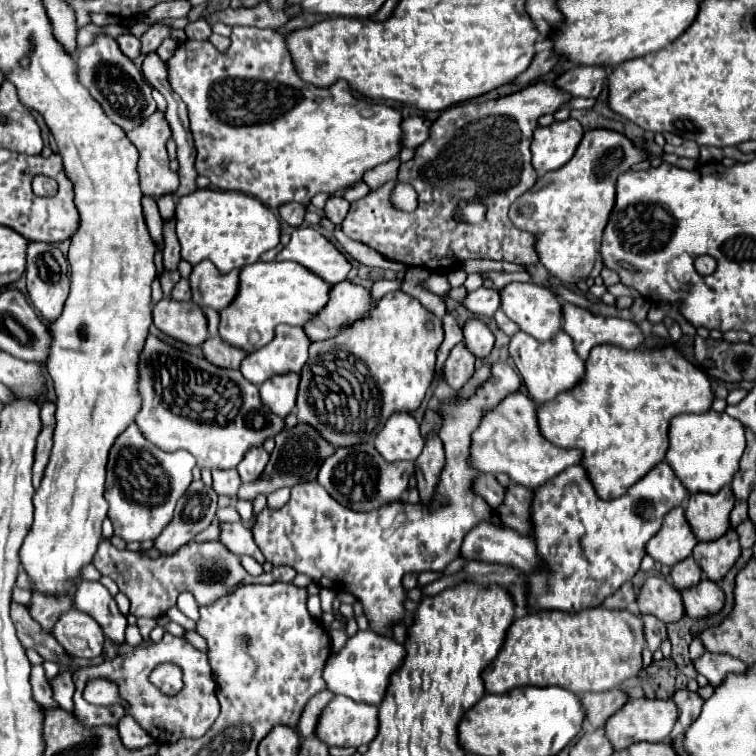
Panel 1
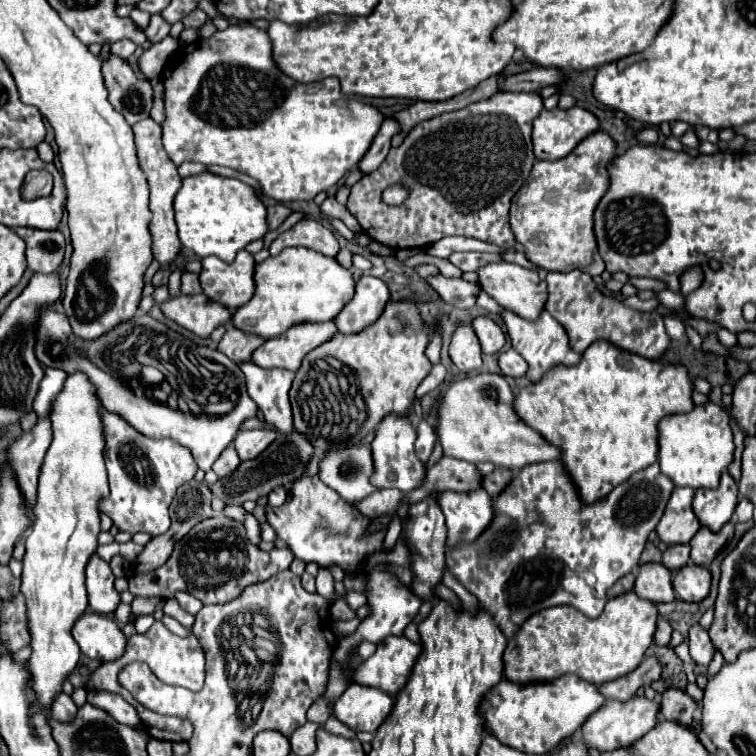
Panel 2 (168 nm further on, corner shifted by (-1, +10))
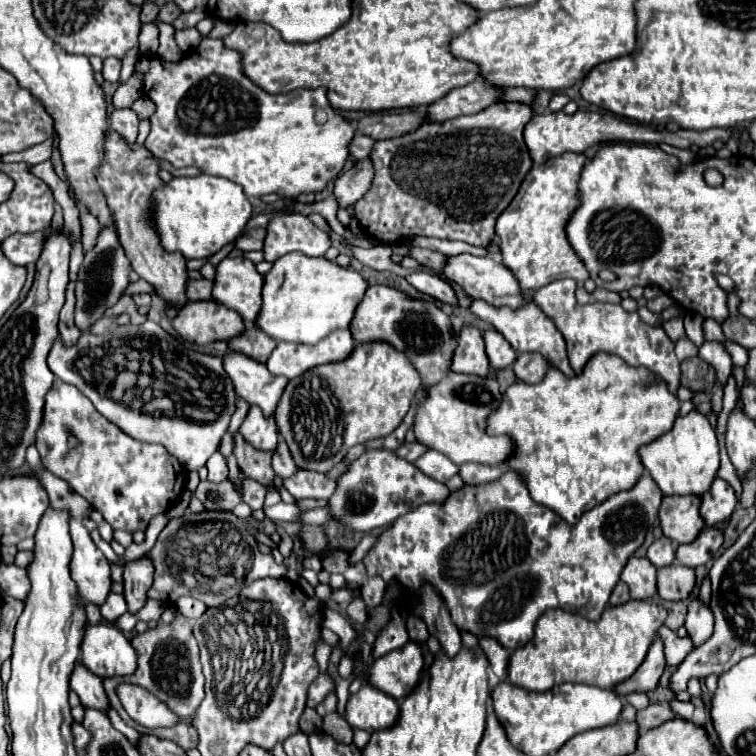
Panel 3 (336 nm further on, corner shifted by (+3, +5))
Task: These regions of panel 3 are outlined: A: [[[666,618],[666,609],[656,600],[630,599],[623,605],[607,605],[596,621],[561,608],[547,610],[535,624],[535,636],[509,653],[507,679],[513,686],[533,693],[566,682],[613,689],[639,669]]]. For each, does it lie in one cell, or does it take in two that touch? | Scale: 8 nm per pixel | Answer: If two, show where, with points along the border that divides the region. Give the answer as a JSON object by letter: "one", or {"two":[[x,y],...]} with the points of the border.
{"A":"one"}

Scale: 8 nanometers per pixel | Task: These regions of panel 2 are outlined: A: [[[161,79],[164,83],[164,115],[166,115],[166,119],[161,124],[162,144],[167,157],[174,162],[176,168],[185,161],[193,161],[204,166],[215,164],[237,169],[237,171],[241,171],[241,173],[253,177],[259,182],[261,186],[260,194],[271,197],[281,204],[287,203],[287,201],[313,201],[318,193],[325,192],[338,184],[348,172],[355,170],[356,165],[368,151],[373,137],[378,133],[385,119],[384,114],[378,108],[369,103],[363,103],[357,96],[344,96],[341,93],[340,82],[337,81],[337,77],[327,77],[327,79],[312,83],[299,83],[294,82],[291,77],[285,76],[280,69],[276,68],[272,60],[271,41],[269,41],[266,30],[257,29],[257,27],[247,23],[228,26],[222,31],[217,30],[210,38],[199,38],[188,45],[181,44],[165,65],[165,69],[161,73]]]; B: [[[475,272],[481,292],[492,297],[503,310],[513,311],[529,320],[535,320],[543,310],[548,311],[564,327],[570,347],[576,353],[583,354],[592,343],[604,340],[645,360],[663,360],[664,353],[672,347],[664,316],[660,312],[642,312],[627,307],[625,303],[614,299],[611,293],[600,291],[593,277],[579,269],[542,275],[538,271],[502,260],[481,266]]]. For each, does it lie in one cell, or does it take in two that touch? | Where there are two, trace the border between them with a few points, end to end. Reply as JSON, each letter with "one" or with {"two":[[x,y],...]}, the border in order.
{"A":"one","B":{"two":[[543,275],[547,290],[547,299],[543,305],[544,309]]}}

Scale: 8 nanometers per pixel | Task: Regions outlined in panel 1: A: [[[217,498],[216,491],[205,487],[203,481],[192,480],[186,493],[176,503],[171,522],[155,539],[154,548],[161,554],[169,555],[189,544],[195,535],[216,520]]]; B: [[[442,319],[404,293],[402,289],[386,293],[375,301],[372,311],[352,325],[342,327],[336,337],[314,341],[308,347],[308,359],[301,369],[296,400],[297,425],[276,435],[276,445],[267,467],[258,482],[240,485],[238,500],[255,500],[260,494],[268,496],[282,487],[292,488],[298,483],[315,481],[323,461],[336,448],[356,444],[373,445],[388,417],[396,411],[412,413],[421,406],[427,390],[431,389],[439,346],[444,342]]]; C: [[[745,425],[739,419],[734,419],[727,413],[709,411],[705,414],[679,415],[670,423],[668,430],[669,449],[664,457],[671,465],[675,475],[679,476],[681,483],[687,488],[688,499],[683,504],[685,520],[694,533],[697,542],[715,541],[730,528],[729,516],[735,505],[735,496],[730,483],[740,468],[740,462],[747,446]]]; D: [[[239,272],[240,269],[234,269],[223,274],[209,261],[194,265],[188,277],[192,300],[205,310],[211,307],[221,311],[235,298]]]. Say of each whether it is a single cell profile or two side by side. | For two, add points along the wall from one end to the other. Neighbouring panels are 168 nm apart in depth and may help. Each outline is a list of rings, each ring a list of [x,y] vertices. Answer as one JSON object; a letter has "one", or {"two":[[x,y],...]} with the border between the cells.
{"A":"one","B":{"two":[[298,422],[309,423],[335,448]]},"C":{"two":[[729,486],[725,485],[713,493],[703,491],[689,493]]},"D":"one"}

